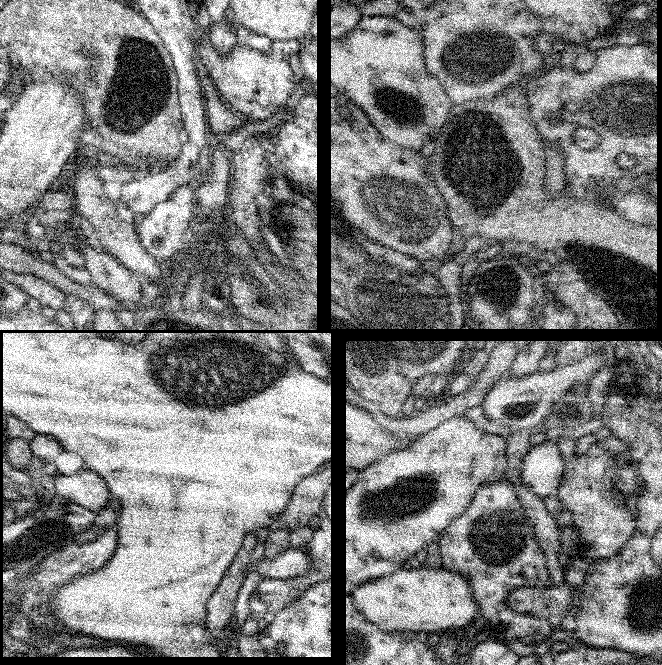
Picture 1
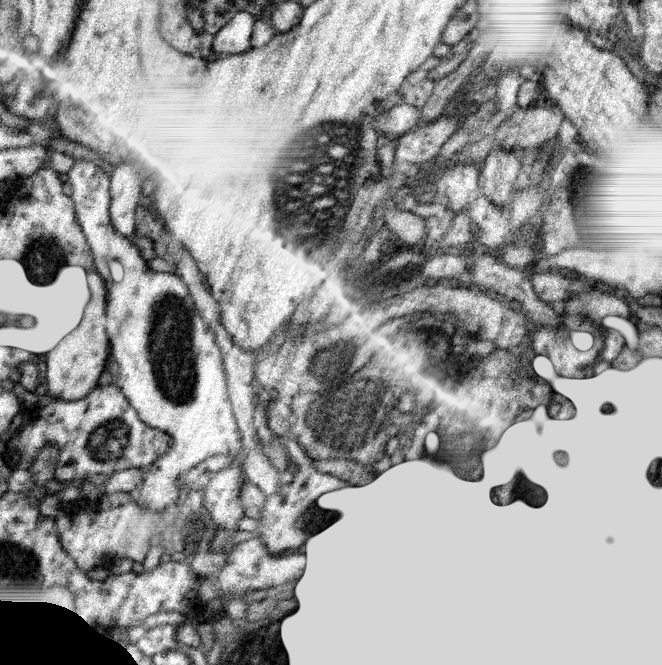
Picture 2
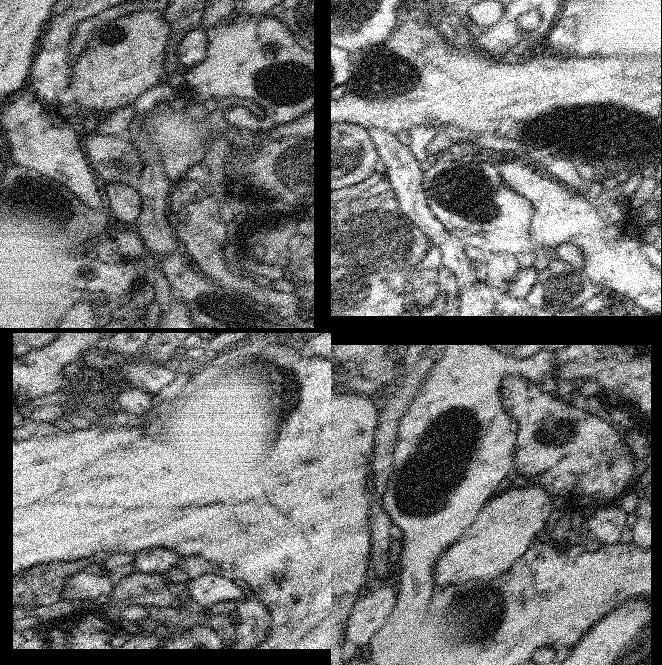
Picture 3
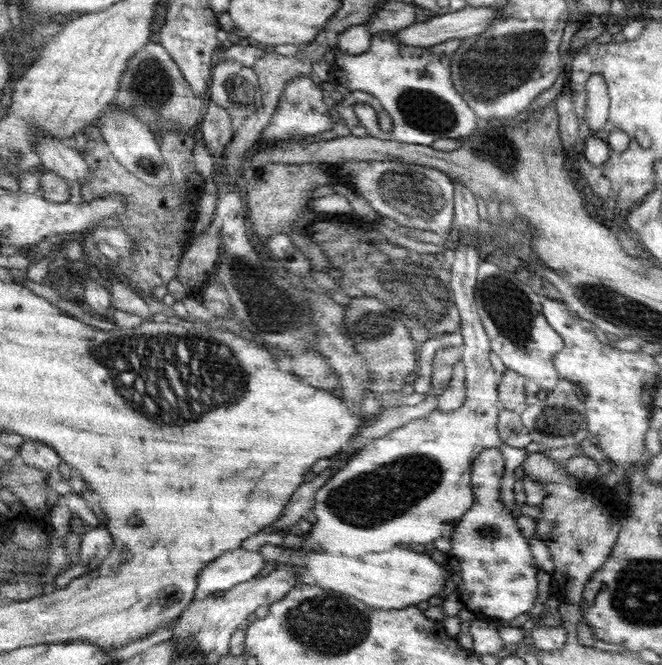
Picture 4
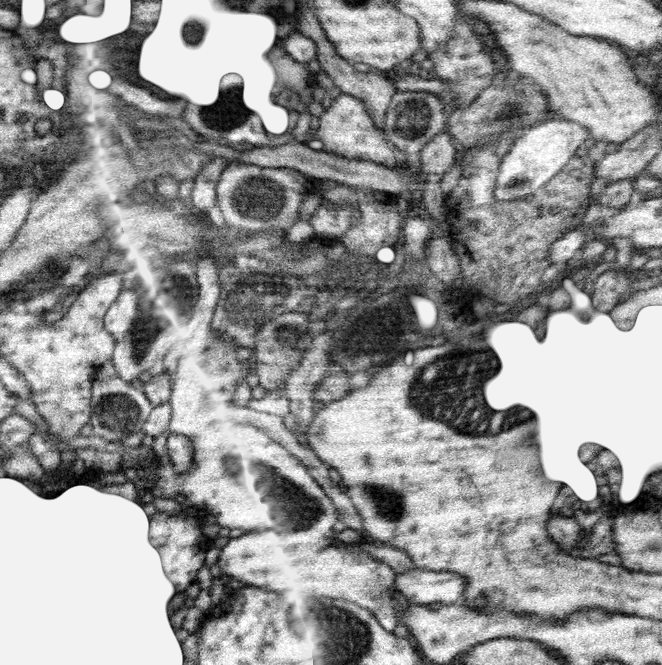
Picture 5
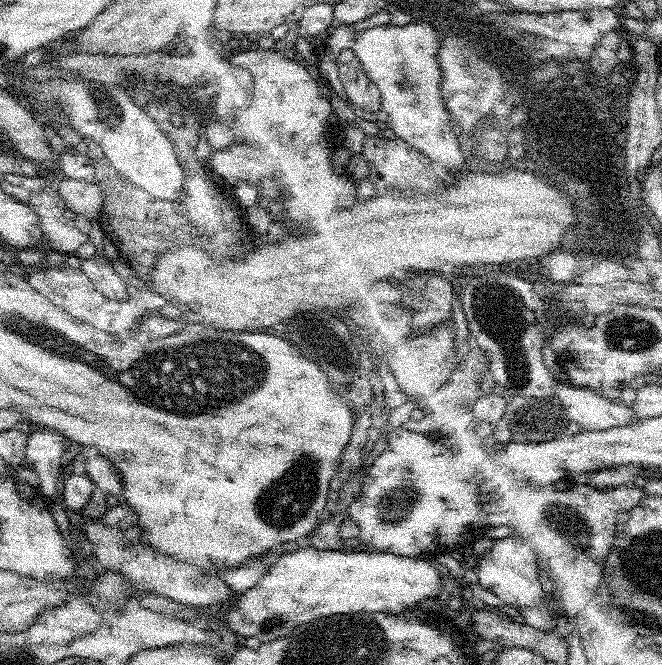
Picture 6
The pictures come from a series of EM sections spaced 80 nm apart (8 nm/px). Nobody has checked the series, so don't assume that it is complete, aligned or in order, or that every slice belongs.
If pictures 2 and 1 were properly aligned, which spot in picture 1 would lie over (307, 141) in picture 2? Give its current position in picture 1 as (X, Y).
(170, 390)

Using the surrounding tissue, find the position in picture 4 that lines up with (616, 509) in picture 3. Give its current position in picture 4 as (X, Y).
(499, 632)

